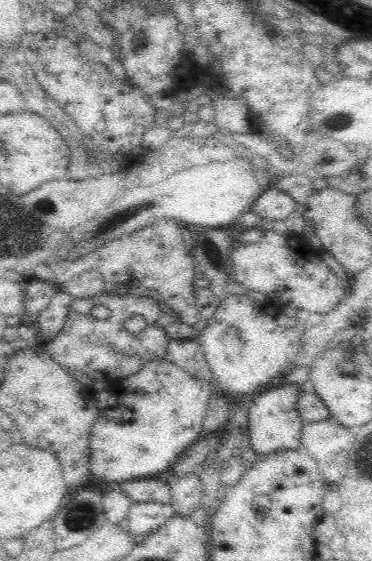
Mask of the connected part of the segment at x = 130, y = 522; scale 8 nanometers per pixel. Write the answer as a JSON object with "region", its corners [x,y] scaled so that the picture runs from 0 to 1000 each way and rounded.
{"region":[[[366,895],[349,902],[339,922],[317,932],[317,938],[344,955],[379,963],[441,936],[462,920],[468,909],[452,897]]]}

